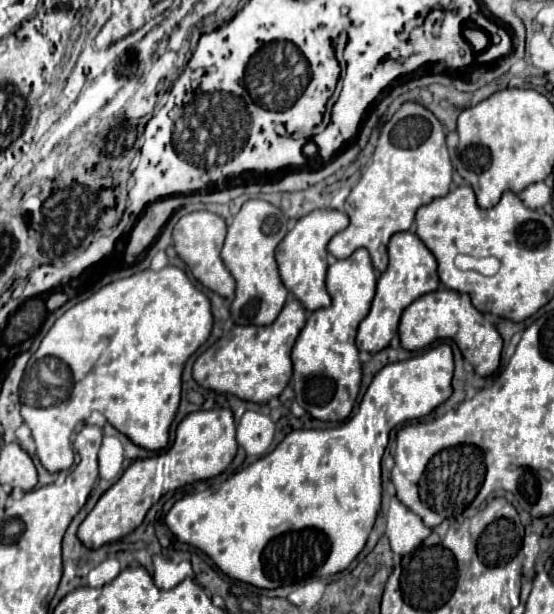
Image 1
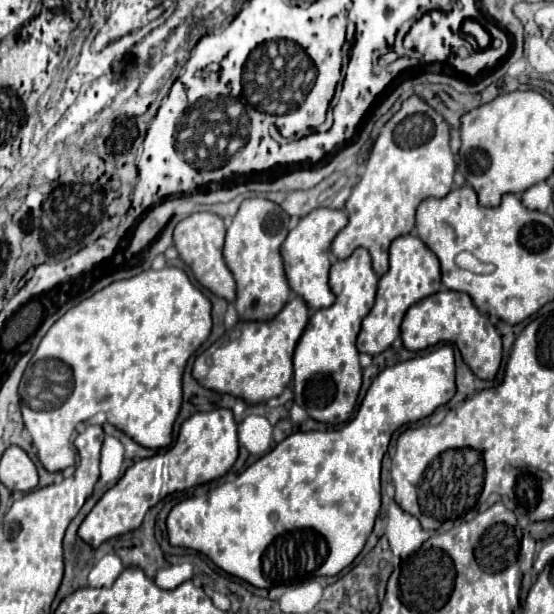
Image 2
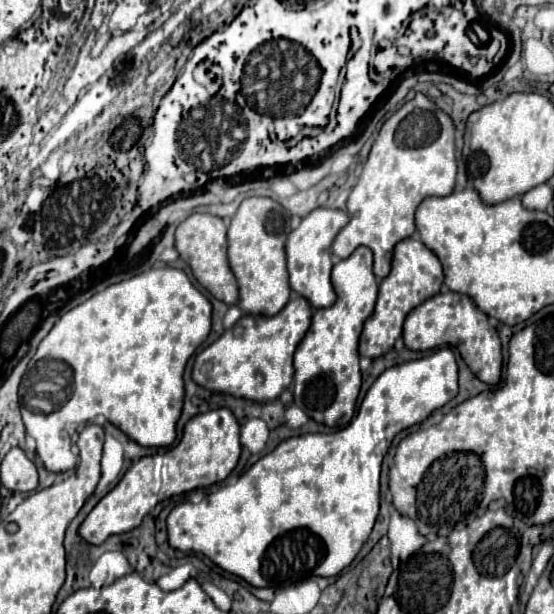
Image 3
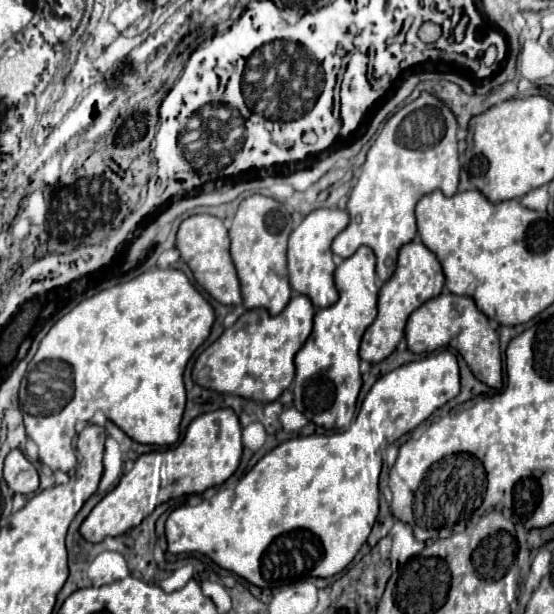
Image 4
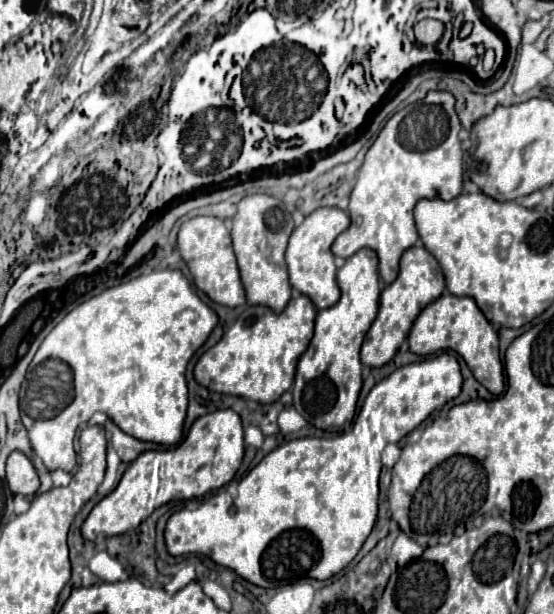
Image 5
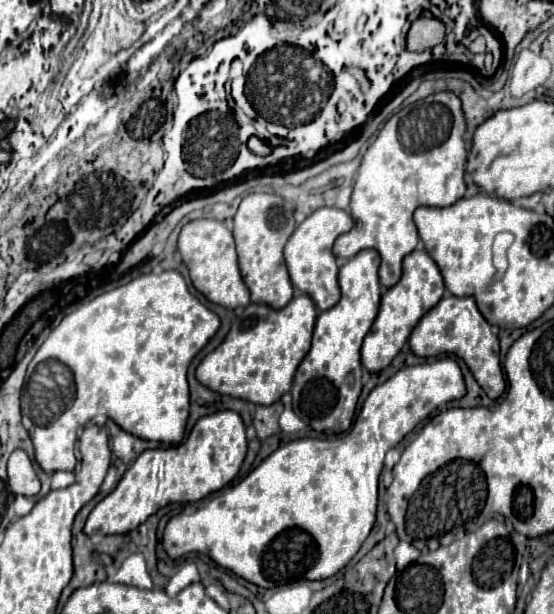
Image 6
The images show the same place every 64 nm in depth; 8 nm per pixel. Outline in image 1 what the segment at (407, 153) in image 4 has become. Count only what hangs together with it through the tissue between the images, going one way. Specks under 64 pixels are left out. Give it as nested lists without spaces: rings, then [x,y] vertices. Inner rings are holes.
[[[406,102],[384,124],[372,164],[362,174],[360,182],[346,198],[344,212],[350,216],[350,226],[330,240],[330,254],[348,258],[356,248],[366,248],[378,272],[388,266],[388,240],[392,234],[408,230],[420,206],[442,198],[450,192],[452,164],[446,148],[446,134],[438,118],[416,102]],[[420,120],[428,122],[428,130],[420,132]]]

